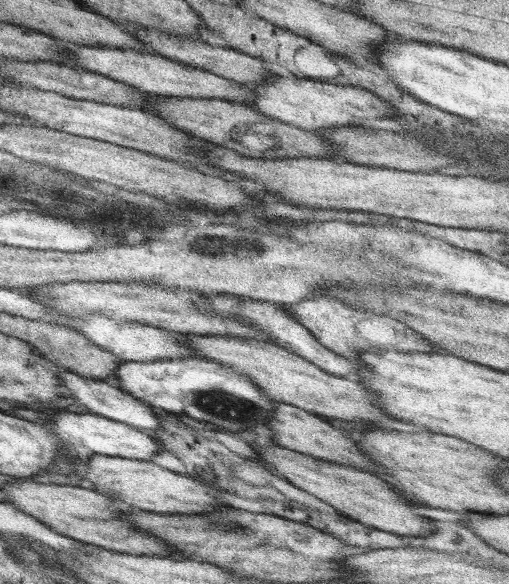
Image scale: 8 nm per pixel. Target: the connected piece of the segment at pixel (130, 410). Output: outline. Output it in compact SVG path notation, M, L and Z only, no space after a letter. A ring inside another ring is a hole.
M62 367L58 368L57 373L63 379L63 386L66 388L66 392L69 395L75 396L80 402L83 402L91 412L117 422L124 422L138 429L149 428L157 430L157 428L161 428L159 417L157 417L160 412L156 408L126 393L119 389L119 387L115 388L104 381L95 380L95 378L83 378Z

